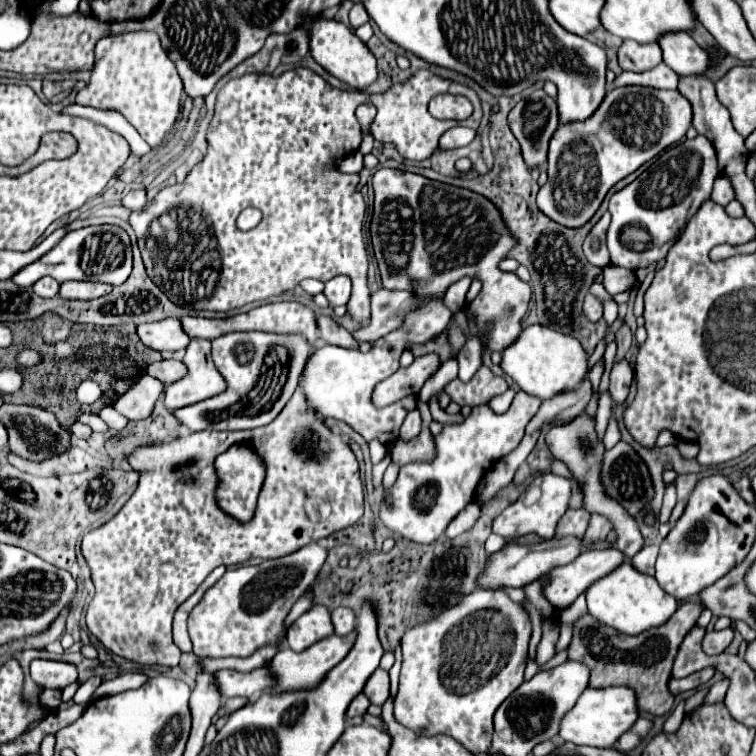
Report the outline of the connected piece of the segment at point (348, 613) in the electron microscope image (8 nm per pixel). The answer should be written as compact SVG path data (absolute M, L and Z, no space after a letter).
M336 607L332 611L332 623L338 635L348 635L354 631L356 627L356 617L354 611L350 607Z

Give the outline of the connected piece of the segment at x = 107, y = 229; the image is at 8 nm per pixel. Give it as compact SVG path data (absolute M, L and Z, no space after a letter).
M90 225L76 231L70 231L54 249L42 255L36 263L26 265L20 273L12 275L16 285L30 287L38 279L50 275L58 283L64 281L94 281L108 285L122 285L132 271L132 245L128 233L118 225Z

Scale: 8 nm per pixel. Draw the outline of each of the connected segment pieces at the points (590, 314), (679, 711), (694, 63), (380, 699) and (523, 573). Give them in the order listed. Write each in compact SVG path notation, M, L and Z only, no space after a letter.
M588 295L584 299L584 317L588 317L588 321L592 321L592 323L602 317L602 303L592 295Z
M682 700L674 709L674 711L670 714L663 725L663 731L666 733L674 733L676 732L685 716L685 700Z
M670 33L660 39L664 63L682 77L704 75L710 67L710 53L688 33Z
M376 669L370 679L366 681L364 685L364 691L362 691L372 705L382 705L388 695L390 695L390 681L388 681L388 673L382 671L382 669Z
M564 537L564 539L552 539L536 545L516 545L516 543L506 543L504 549L494 553L490 561L484 567L484 573L480 575L480 587L492 587L498 589L502 585L506 587L524 587L530 581L536 581L540 575L552 571L558 565L566 565L572 559L580 555L580 539L576 537Z

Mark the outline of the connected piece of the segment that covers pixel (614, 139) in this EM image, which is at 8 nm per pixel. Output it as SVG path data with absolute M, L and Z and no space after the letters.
M618 87L608 91L600 109L588 121L572 121L572 125L556 129L548 151L548 183L538 191L540 211L566 227L584 225L612 185L668 145L678 143L690 125L692 107L680 91L652 87Z

